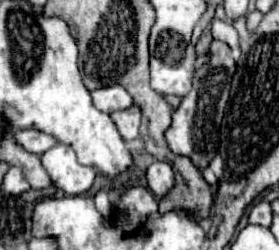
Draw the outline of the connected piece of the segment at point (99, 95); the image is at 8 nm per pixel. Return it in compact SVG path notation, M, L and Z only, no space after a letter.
M108 85L108 87L96 89L96 91L92 91L92 99L94 99L94 105L104 113L128 109L134 105L132 97L128 95L128 91L122 85Z

